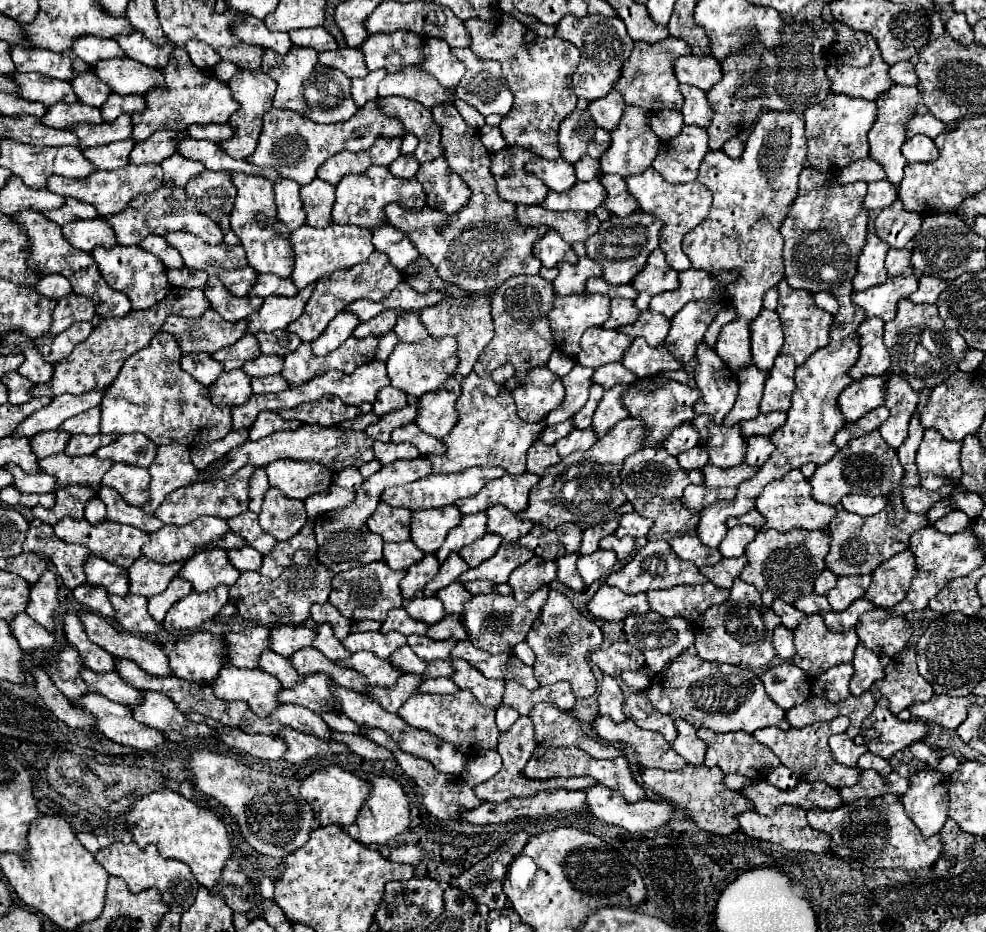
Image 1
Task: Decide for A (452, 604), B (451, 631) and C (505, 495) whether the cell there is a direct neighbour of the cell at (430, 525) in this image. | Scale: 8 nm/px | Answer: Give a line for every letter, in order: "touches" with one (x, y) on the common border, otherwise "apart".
A: apart
B: apart
C: touches (458, 510)

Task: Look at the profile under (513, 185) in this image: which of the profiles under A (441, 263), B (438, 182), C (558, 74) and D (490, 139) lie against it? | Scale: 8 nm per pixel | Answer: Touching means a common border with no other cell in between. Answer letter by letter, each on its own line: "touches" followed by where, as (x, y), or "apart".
A: touches (495, 184)
B: apart
C: touches (522, 150)
D: touches (498, 150)

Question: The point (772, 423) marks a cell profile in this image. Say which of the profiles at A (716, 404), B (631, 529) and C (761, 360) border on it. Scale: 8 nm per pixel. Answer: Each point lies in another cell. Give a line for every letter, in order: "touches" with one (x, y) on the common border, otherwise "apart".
A: apart
B: apart
C: apart

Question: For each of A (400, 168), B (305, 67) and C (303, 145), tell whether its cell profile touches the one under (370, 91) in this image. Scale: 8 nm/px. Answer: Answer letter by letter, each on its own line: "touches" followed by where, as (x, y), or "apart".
A: apart
B: touches (351, 95)
C: touches (367, 102)

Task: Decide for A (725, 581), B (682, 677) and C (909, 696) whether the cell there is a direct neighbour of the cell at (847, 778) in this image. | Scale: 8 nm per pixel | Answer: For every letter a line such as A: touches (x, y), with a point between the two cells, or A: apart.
A: apart
B: touches (770, 726)
C: apart

